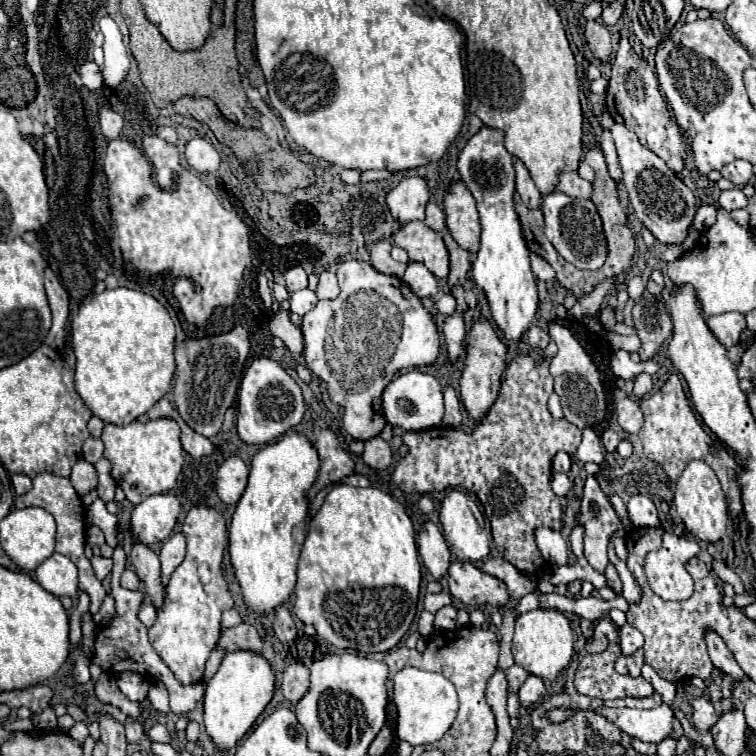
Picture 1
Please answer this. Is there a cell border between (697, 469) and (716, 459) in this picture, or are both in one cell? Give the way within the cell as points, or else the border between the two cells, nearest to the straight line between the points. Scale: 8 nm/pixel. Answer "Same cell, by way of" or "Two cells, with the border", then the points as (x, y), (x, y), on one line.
Two cells, with the border (674, 484), (682, 475), (688, 462), (704, 460), (714, 470), (720, 481), (722, 490), (726, 495), (729, 513)

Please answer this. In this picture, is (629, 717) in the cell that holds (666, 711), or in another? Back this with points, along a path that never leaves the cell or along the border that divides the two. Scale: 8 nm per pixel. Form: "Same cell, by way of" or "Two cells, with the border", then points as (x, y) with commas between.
Same cell, by way of (648, 724)

